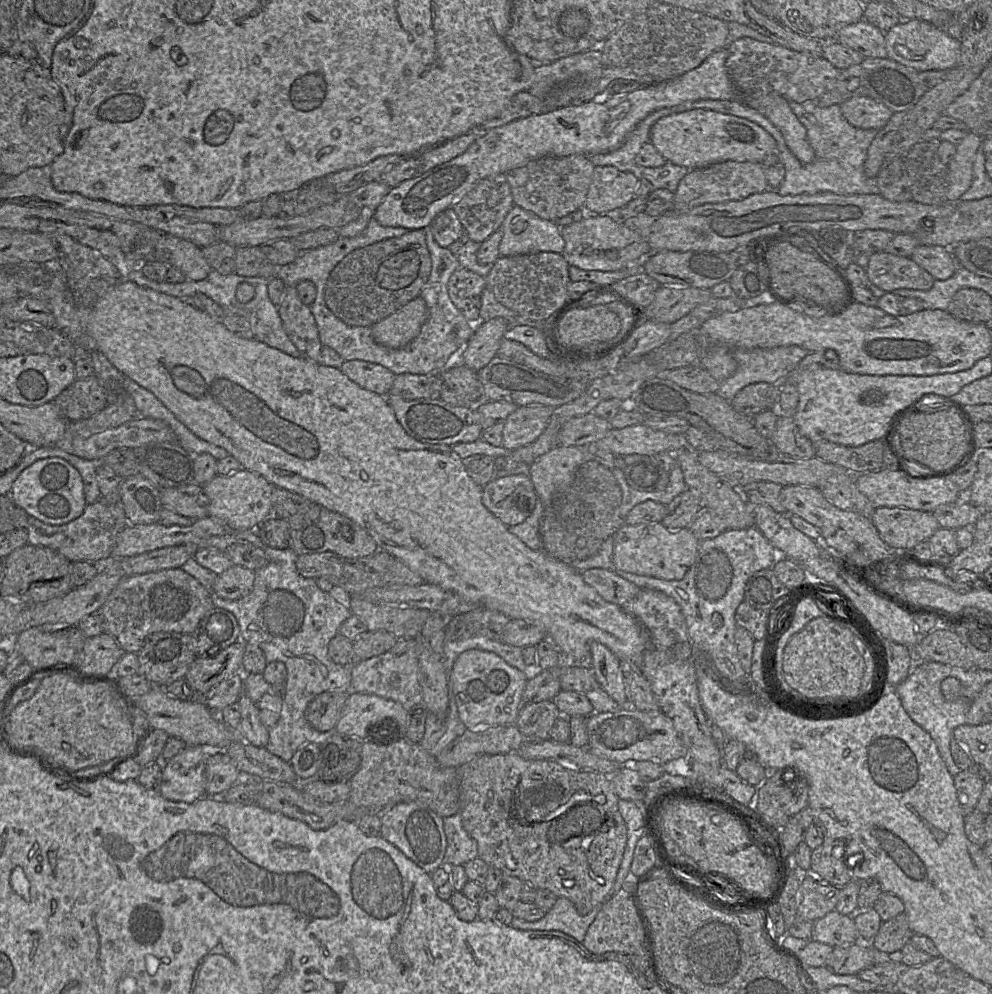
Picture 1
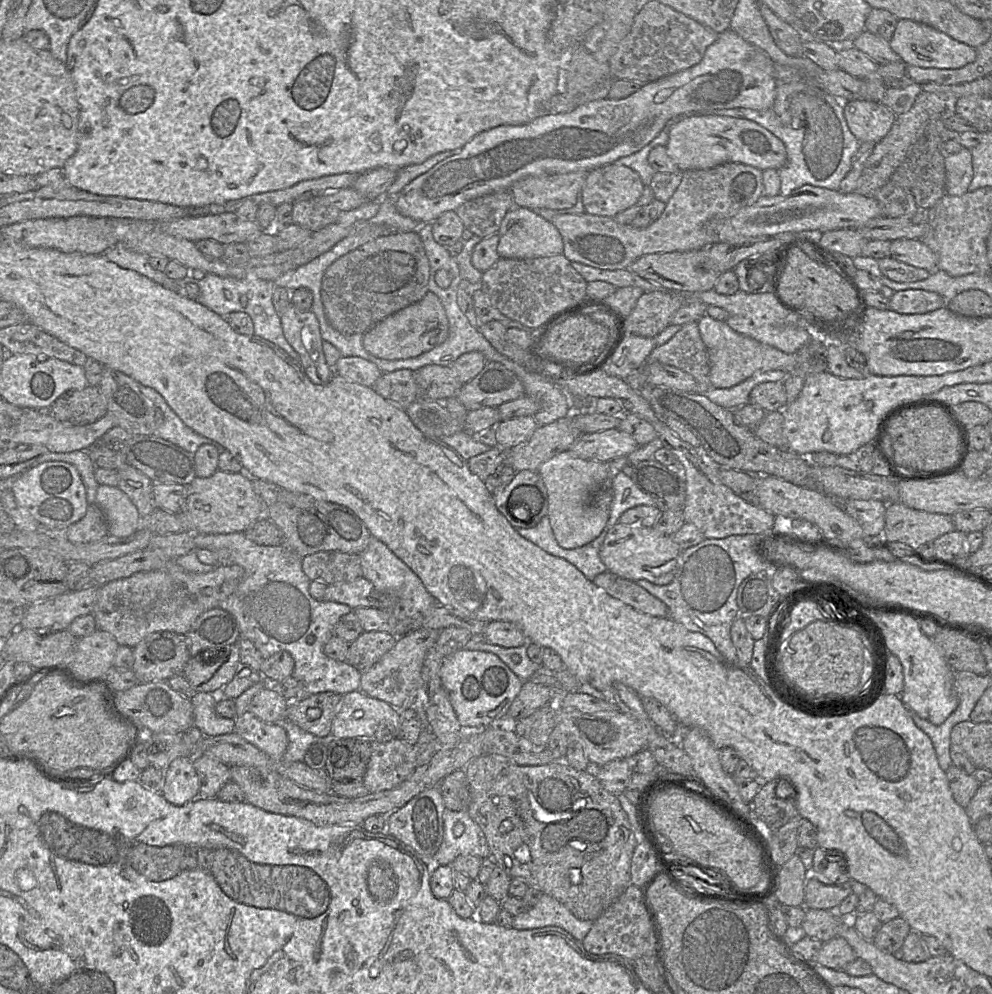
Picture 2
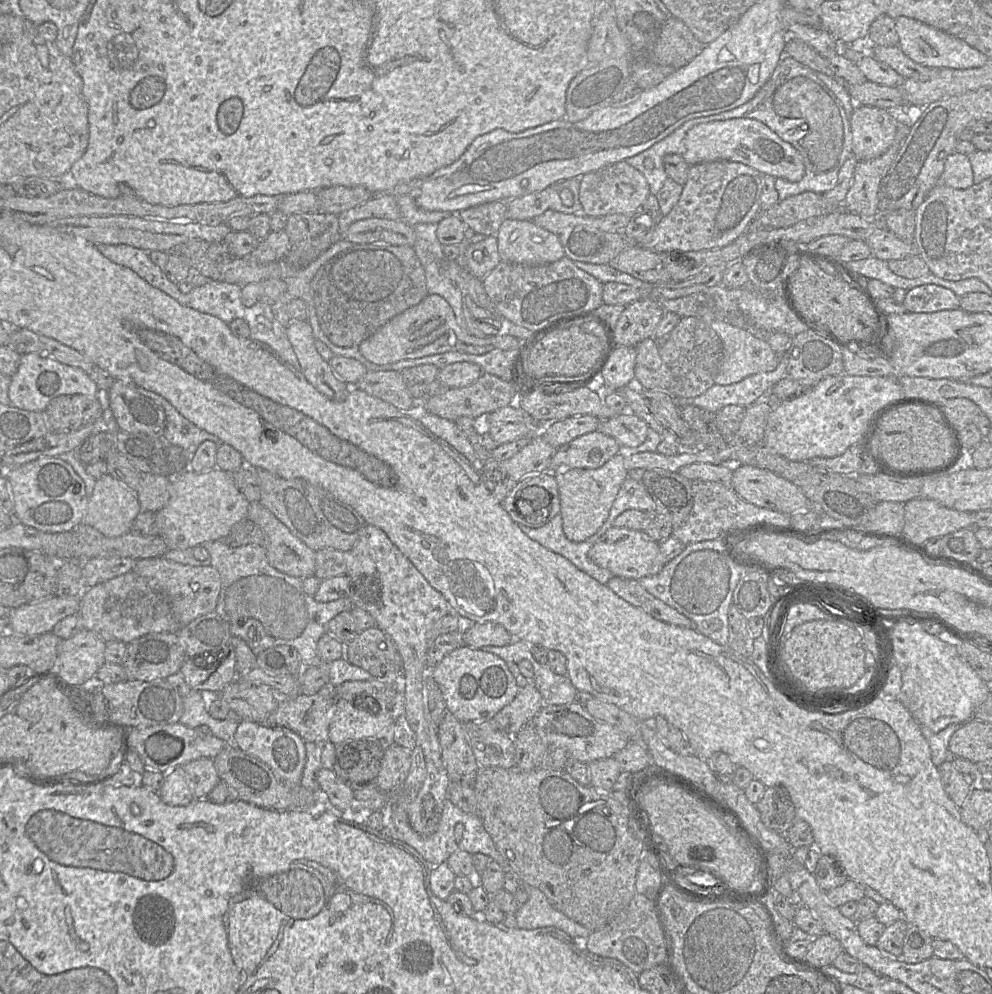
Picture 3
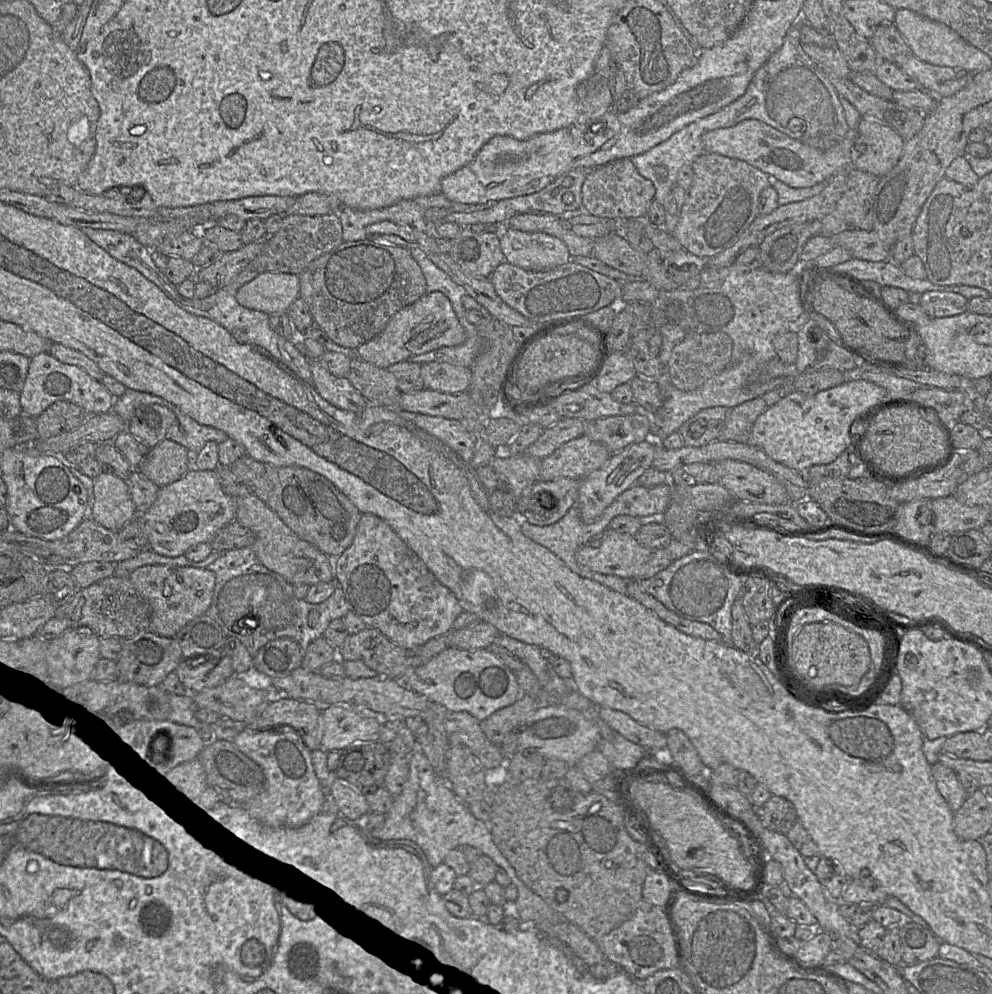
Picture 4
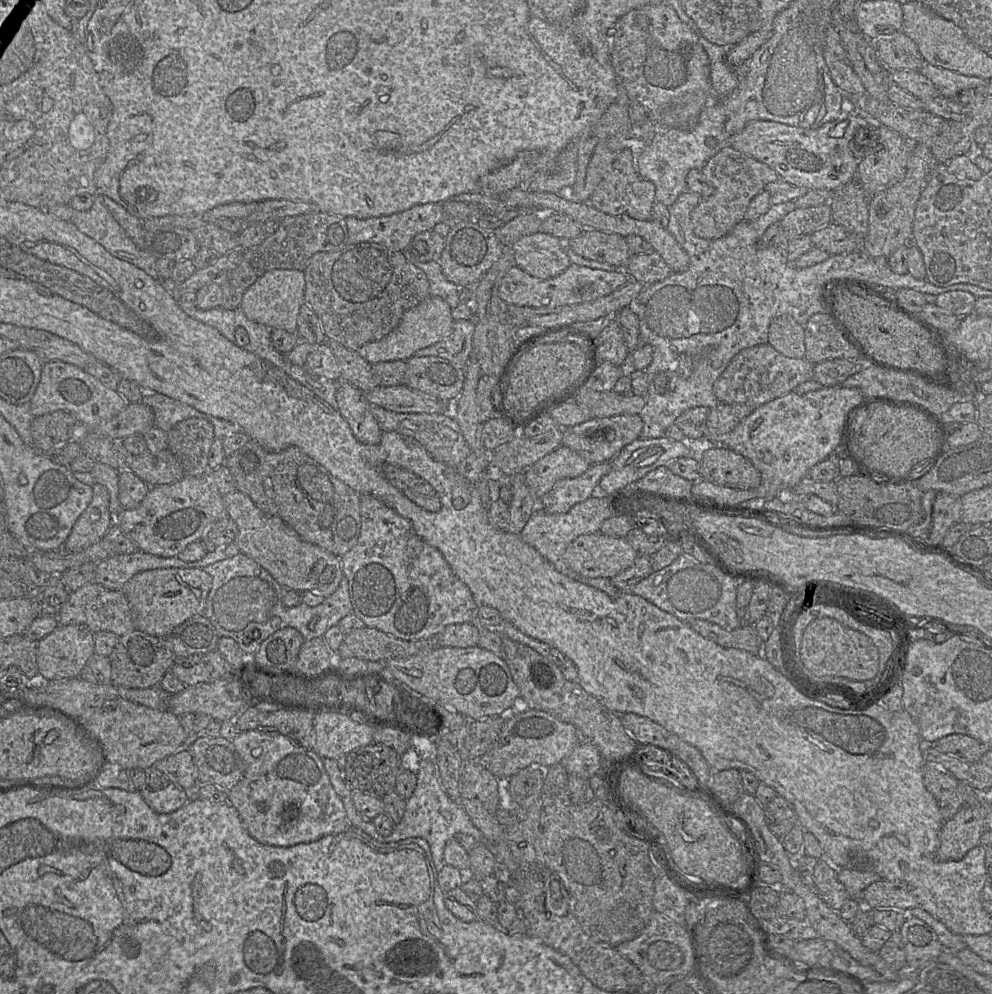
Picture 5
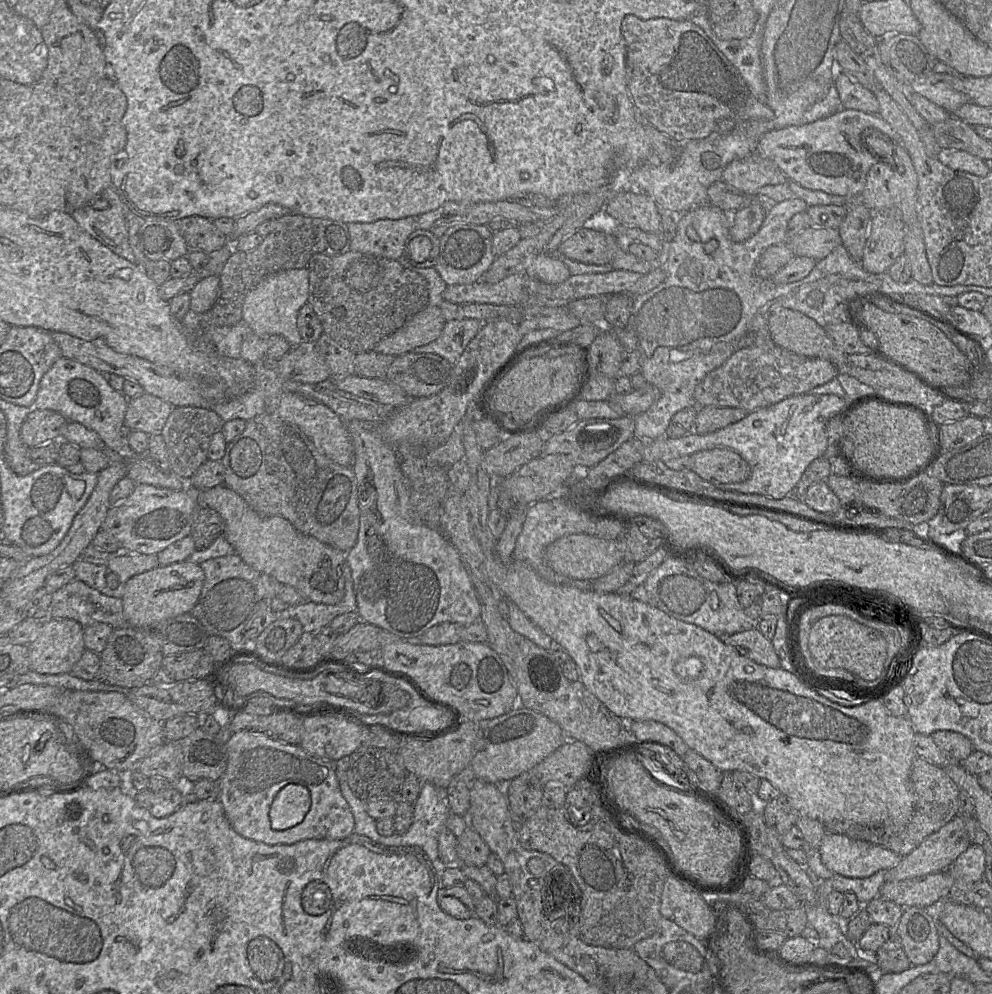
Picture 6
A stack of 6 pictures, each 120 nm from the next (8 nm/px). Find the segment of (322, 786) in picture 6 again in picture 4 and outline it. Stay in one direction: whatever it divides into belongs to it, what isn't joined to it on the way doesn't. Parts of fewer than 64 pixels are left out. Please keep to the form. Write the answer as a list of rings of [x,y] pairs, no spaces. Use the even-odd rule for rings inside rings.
[[[245,727],[232,743],[263,770],[265,787],[257,796],[242,804],[270,827],[297,828],[324,810],[325,794],[315,774],[311,751],[292,727],[269,730]]]

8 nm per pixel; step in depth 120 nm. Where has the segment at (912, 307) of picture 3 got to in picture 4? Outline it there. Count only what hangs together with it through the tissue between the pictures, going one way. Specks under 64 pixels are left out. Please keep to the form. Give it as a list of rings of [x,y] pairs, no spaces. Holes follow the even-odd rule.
[[[928,291],[921,294],[919,305],[931,318],[954,316],[967,311],[968,299],[954,292]]]

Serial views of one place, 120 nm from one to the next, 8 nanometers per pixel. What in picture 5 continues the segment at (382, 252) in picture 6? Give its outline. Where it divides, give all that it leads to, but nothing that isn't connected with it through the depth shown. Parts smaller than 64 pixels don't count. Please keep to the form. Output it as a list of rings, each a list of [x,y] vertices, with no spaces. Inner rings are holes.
[[[442,203],[417,204],[411,208],[387,216],[359,219],[353,216],[344,217],[347,225],[349,244],[373,242],[397,251],[404,251],[412,239],[421,232],[432,230],[436,224],[450,221],[443,210]]]

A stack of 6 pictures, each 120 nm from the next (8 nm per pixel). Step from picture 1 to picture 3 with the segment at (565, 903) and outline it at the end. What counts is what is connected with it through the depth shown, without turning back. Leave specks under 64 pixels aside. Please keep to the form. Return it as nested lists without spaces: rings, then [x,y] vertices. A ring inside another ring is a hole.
[[[522,884],[528,892],[528,900],[514,914],[517,927],[532,930],[543,927],[555,927],[576,941],[585,941],[590,935],[590,930],[575,922],[555,909],[546,896],[538,888]]]

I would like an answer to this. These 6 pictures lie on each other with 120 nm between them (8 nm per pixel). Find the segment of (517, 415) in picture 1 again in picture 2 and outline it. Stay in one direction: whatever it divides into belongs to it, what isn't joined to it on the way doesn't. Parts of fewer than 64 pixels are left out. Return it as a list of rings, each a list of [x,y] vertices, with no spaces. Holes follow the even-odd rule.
[[[534,416],[514,417],[501,420],[496,426],[496,439],[499,446],[513,448],[531,438],[538,427]]]

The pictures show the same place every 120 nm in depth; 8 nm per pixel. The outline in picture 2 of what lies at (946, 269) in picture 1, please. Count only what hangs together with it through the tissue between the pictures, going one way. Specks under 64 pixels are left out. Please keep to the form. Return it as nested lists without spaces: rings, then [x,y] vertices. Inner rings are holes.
[[[896,239],[891,241],[890,257],[906,264],[937,272],[936,254],[920,239]]]

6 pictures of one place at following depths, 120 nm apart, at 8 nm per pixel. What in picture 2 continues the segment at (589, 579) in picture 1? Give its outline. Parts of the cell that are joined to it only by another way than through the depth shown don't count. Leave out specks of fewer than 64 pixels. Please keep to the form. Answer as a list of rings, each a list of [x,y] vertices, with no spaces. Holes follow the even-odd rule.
[[[609,571],[598,574],[592,582],[610,596],[650,616],[668,617],[667,606],[634,581],[623,579]]]

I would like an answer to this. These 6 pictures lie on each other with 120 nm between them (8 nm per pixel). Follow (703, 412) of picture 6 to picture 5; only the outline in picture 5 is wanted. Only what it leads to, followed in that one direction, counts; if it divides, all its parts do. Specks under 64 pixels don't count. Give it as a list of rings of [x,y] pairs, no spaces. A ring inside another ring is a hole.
[[[719,403],[710,408],[703,443],[718,443],[745,417],[755,410],[754,405]]]

